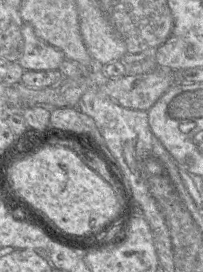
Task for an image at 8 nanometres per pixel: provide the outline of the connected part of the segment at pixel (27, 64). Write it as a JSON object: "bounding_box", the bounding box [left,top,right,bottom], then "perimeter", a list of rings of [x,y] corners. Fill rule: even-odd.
{"bounding_box":[18,23,66,70],"perimeter":[[[23,23],[21,33],[24,39],[24,50],[18,63],[24,70],[57,70],[66,59],[60,49],[38,38],[31,24]]]}

